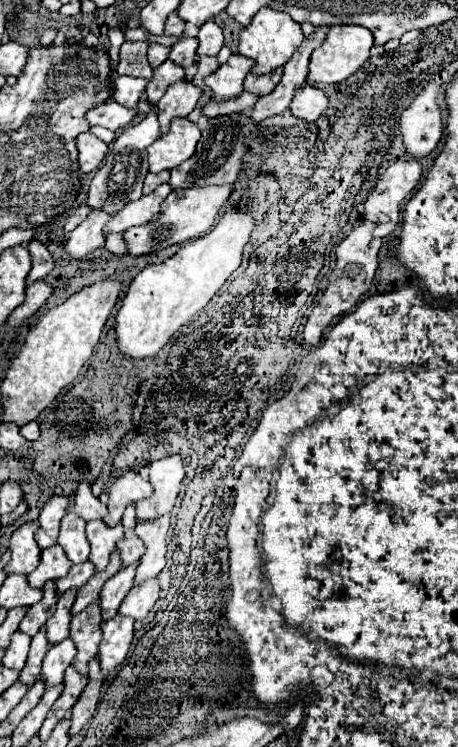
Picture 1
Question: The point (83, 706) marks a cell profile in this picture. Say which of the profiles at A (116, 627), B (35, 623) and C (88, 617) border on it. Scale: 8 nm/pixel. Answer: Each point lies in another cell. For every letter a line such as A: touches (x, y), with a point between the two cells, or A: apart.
A: touches (100, 664)
B: apart
C: touches (88, 665)

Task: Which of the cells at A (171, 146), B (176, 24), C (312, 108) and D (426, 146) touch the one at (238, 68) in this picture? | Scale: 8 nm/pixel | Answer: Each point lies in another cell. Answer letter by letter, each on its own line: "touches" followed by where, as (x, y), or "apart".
A: apart
B: apart
C: apart
D: apart

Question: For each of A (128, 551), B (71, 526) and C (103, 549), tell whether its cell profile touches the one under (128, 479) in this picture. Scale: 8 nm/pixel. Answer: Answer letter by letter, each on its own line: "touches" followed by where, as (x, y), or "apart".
A: touches (124, 510)
B: apart
C: touches (110, 525)

